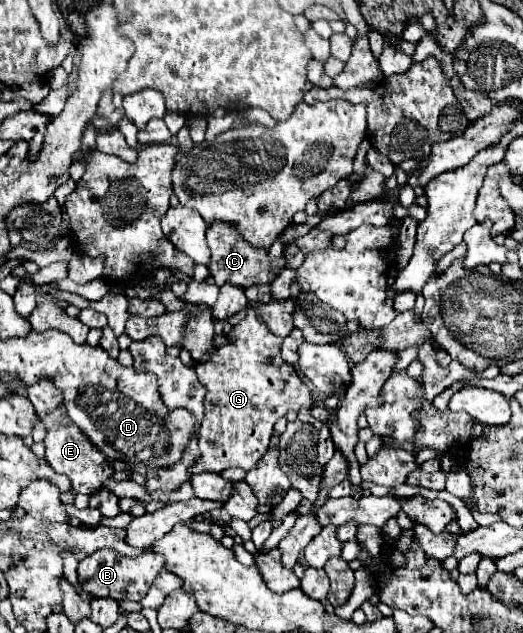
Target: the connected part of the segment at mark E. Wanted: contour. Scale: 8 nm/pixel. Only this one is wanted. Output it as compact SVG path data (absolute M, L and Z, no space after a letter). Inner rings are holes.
M41 378L35 386L27 388L27 398L35 406L39 420L47 428L47 436L45 436L45 460L47 460L47 464L57 474L65 474L69 478L73 492L79 492L79 494L97 492L103 486L103 482L113 476L115 470L113 470L111 462L107 462L105 456L91 444L87 434L83 430L79 430L79 426L75 426L75 422L67 416L61 390L55 388L51 378Z

